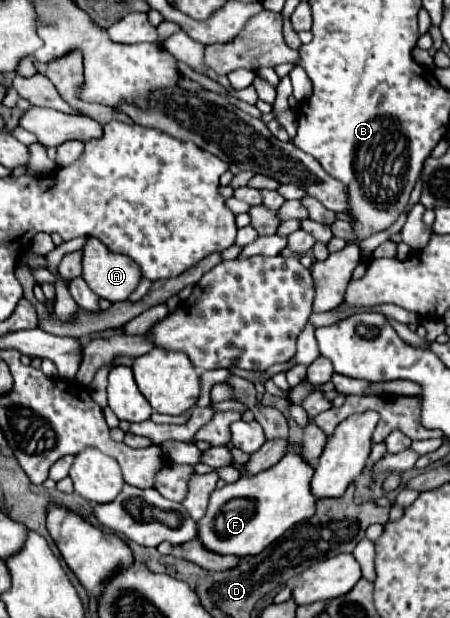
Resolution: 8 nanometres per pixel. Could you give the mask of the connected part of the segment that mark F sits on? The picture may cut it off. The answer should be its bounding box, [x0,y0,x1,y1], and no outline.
[197,451,317,555]

